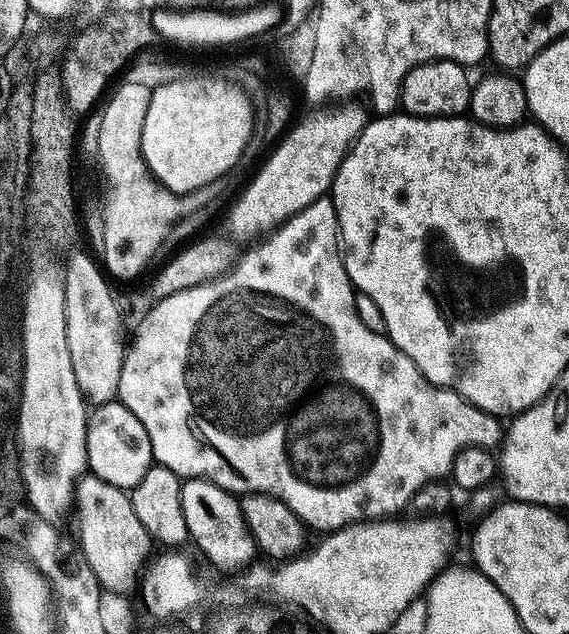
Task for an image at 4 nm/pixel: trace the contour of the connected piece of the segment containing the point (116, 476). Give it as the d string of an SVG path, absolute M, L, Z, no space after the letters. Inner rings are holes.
M117 399L99 404L89 413L86 421L86 463L93 475L123 490L136 487L140 478L148 474L150 465L155 463L152 442L148 442L148 430L144 430L144 426L140 426L140 418L136 418L136 414L132 414L132 410L128 410Z

